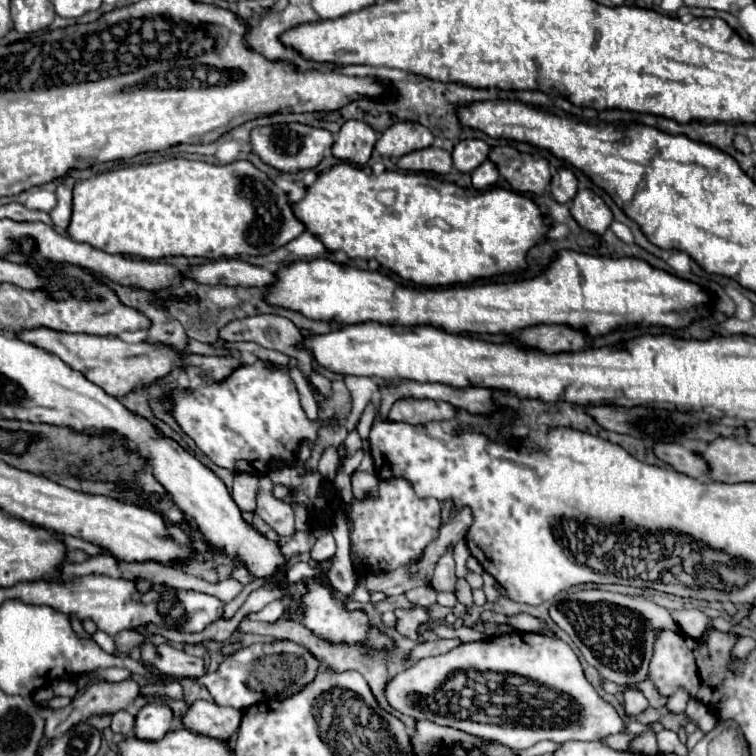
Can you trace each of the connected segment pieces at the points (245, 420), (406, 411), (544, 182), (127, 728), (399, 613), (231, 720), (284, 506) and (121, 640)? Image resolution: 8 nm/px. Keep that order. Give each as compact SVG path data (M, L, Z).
M264 362L250 366L240 366L224 382L204 382L194 390L176 390L174 394L174 418L180 428L196 442L196 446L218 466L232 472L250 472L256 476L266 474L270 460L284 460L292 464L302 440L308 440L310 446L316 442L316 430L320 422L310 422L300 406L298 390L292 378L282 370L268 370Z
M396 400L390 408L388 420L398 420L406 424L428 424L428 422L448 422L454 418L454 406L436 400Z
M496 146L490 152L500 176L516 192L530 192L542 196L550 184L550 168L544 158L536 160L530 154L520 154L510 146Z
M120 710L120 712L114 712L112 714L112 732L116 734L122 734L122 736L130 736L132 734L132 726L134 726L134 716L126 710Z
M414 606L410 610L396 608L394 613L398 618L398 626L396 626L398 634L404 638L410 638L410 640L416 640L418 638L418 624L428 620L428 612L424 608Z
M194 700L188 704L182 716L174 716L174 722L182 724L188 730L194 730L204 736L230 738L232 732L240 726L242 714L234 708L222 708L214 702Z
M268 476L260 478L258 494L256 494L256 514L278 534L278 536L292 536L296 532L294 528L294 510L288 502L276 500L272 496L274 484L270 482Z
M122 630L114 636L114 642L116 642L116 650L120 654L126 654L126 652L132 652L136 646L144 644L146 642L146 634L138 632L138 630Z

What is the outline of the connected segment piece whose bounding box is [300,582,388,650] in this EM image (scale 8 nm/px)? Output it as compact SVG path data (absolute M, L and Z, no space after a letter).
M312 582L308 586L308 594L302 598L302 604L304 604L304 608L300 612L302 622L320 638L326 638L326 640L332 640L338 644L366 644L366 648L370 648L370 650L382 650L388 644L388 640L384 636L380 636L378 630L370 628L368 618L362 612L348 612L344 602L340 602L332 596L328 584Z

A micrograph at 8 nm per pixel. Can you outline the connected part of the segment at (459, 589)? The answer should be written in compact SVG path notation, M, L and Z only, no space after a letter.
M464 578L458 580L458 584L456 584L456 598L458 598L458 602L464 604L466 610L470 612L470 608L474 606L474 600L472 600L472 590L470 590L470 586L468 586L468 582L466 582Z

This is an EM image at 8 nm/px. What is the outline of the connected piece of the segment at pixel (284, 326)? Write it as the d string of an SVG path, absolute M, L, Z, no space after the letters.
M258 314L258 316L248 316L242 320L232 320L220 330L222 340L252 340L262 344L264 348L274 348L278 352L284 352L288 356L294 356L298 360L298 370L304 374L306 382L310 384L310 390L314 394L314 400L320 404L324 402L324 396L314 388L310 380L310 370L312 370L312 358L306 352L298 352L296 344L300 342L302 334L284 316L276 314Z

